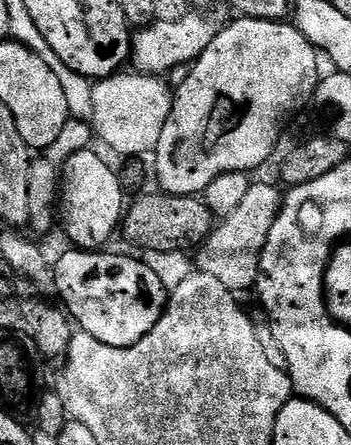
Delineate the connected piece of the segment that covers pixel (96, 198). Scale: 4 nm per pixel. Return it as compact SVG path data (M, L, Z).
M90 148L75 152L63 163L59 174L59 218L65 234L74 247L96 251L113 233L118 233L127 209L127 195L121 188L121 180L113 170Z

